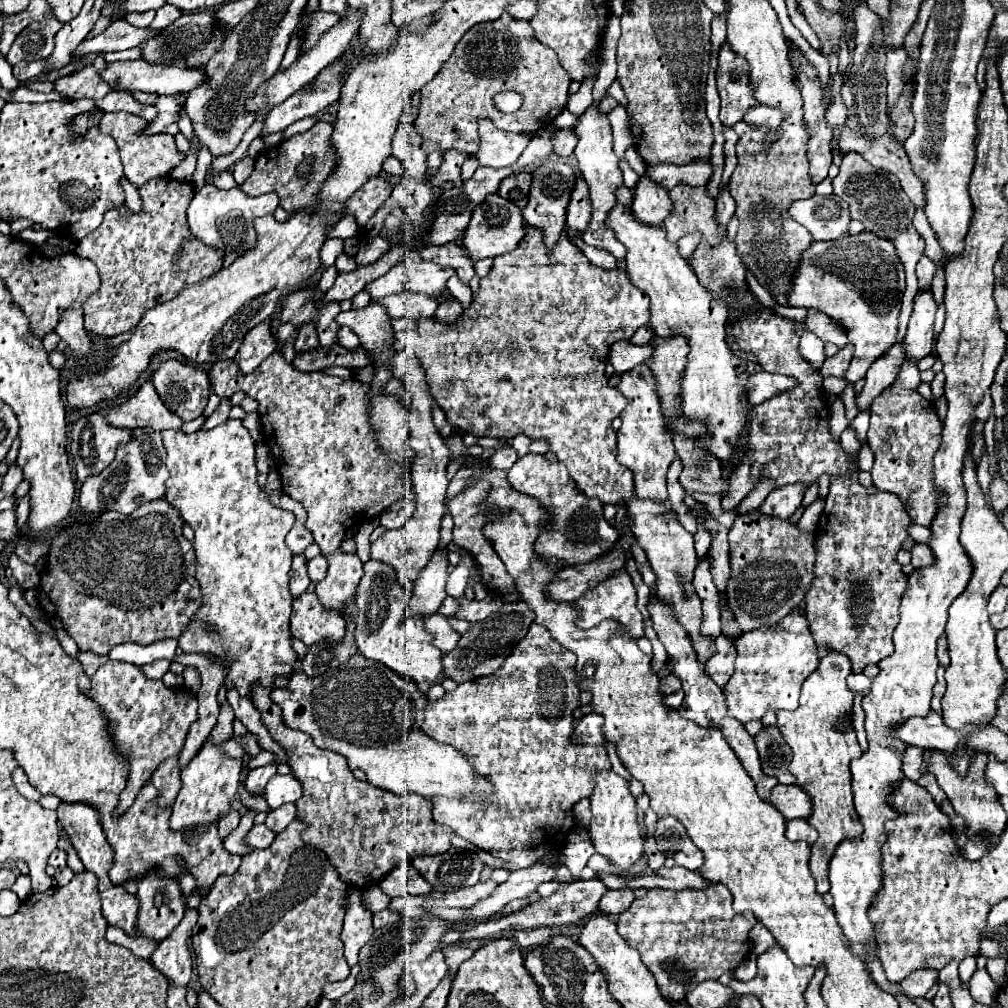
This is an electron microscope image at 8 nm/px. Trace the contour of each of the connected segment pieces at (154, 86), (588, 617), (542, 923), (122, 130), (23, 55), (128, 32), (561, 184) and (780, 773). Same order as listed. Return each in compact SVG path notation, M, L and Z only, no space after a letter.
M115 61L109 63L103 71L99 71L101 79L107 81L107 85L115 91L147 91L147 93L159 93L159 95L175 95L195 89L205 81L205 71L195 71L187 67L163 67L163 65L151 65L147 61Z
M619 571L617 575L613 575L611 579L607 579L605 583L601 583L599 587L595 587L593 591L589 591L587 595L579 597L575 601L575 605L583 611L581 619L577 621L577 627L583 629L591 629L595 625L599 625L603 619L615 619L621 625L627 627L627 631L631 631L631 635L635 639L643 637L643 615L637 609L637 595L635 595L635 585L631 583L631 577L627 571Z
M591 879L591 881L575 881L575 883L567 883L567 887L559 887L559 891L555 891L551 897L547 899L539 899L535 903L531 903L529 907L509 913L509 915L501 915L493 921L481 923L475 929L463 933L463 939L475 939L475 937L497 937L499 931L507 931L511 927L515 929L535 929L535 927L553 927L553 925L571 925L571 923L579 923L585 917L589 917L597 905L599 899L607 893L609 889L605 887L605 883L601 879Z
M105 113L101 123L99 123L99 131L107 133L115 139L117 147L119 147L119 155L125 167L125 177L135 185L141 187L145 181L149 179L157 179L157 177L169 177L169 173L181 163L185 161L185 153L181 153L175 145L175 137L169 133L155 133L155 135L145 135L145 127L147 121L143 121L137 115L131 113Z
M55 17L45 19L43 23L31 23L31 27L25 27L13 41L7 53L7 61L15 65L19 61L45 59L53 51L53 37L61 27L63 23Z
M125 19L123 21L113 21L101 35L93 39L85 39L77 49L75 55L83 53L105 53L105 51L121 51L121 49L131 49L137 47L141 41L149 39L151 35L157 35L159 31L145 31L129 25Z
M551 159L545 161L535 173L533 173L533 185L529 191L529 203L523 209L523 217L525 221L539 229L543 233L543 243L547 247L547 251L553 251L555 245L559 243L563 231L565 231L565 217L567 217L567 205L571 201L571 191L575 187L575 171L571 165Z
M777 725L763 727L759 731L759 735L755 735L755 745L757 745L759 757L763 761L761 767L767 775L777 777L777 781L785 783L785 785L795 783L795 777L789 773L789 767L787 767L793 753Z

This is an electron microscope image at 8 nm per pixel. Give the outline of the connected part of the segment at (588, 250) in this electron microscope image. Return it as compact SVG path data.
M583 245L581 251L583 251L583 253L587 255L587 259L589 259L593 265L597 265L597 267L603 267L603 269L613 269L613 267L617 267L617 259L615 259L611 253L607 253L607 251L599 251L599 249L593 249L593 247L587 247L587 245Z

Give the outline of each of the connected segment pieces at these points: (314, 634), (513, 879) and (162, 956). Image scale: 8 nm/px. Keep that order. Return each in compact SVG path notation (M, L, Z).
M303 593L301 597L293 599L291 633L307 647L319 643L321 639L341 643L345 637L345 619L325 609L315 593Z
M535 863L527 869L519 869L519 871L511 871L509 879L505 883L501 883L485 901L479 901L477 905L473 905L471 909L467 909L463 921L483 921L487 917L491 917L493 913L501 911L509 901L513 899L525 899L529 897L533 891L537 891L537 887L545 881L551 881L557 873L557 865L543 865L543 863Z
M185 909L185 917L173 929L173 933L161 941L157 951L151 955L151 963L169 979L173 987L185 987L191 981L191 955L187 941L197 923L199 911Z

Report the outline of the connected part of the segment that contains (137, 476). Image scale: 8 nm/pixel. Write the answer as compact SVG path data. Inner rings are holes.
M151 427L131 429L131 441L121 443L115 451L115 459L99 475L91 475L79 491L79 503L85 513L93 511L117 511L129 515L143 503L165 495L165 481L169 471L165 467L165 447L161 435Z

